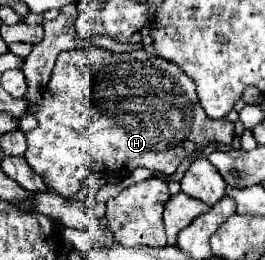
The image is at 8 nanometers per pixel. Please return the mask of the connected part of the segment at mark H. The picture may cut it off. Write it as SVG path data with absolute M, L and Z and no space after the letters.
M95 45L65 52L69 53L57 57L50 81L44 89L41 109L37 113L39 125L25 133L25 159L45 179L49 189L59 195L73 197L89 173L119 171L121 175L127 175L137 167L147 167L173 175L185 153L193 153L199 145L213 141L229 145L233 141L233 123L207 119L199 105L195 83L183 75L177 65L155 57L153 53L111 53Z

